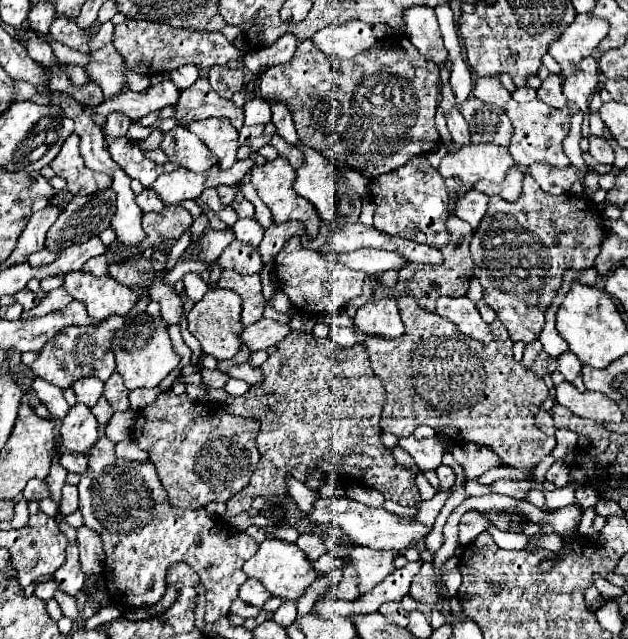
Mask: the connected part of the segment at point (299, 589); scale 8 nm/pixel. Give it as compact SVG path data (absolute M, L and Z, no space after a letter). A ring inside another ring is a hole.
M264 539L258 545L258 551L254 553L254 557L250 557L244 563L244 573L248 577L258 579L272 595L284 597L288 601L296 601L310 587L310 583L318 577L310 561L306 561L304 553L294 543L284 543L278 539Z

